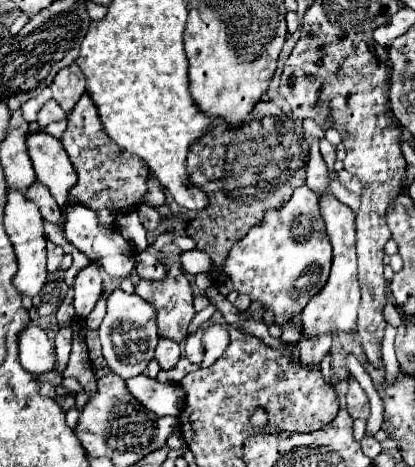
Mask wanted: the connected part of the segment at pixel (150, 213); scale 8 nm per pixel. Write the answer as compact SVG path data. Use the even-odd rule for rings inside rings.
M142 205L142 207L138 207L136 211L138 211L138 217L140 217L140 223L142 223L148 231L150 231L150 229L156 229L158 221L162 219L162 217L158 215L158 211L156 211L154 207L150 207L150 205Z

